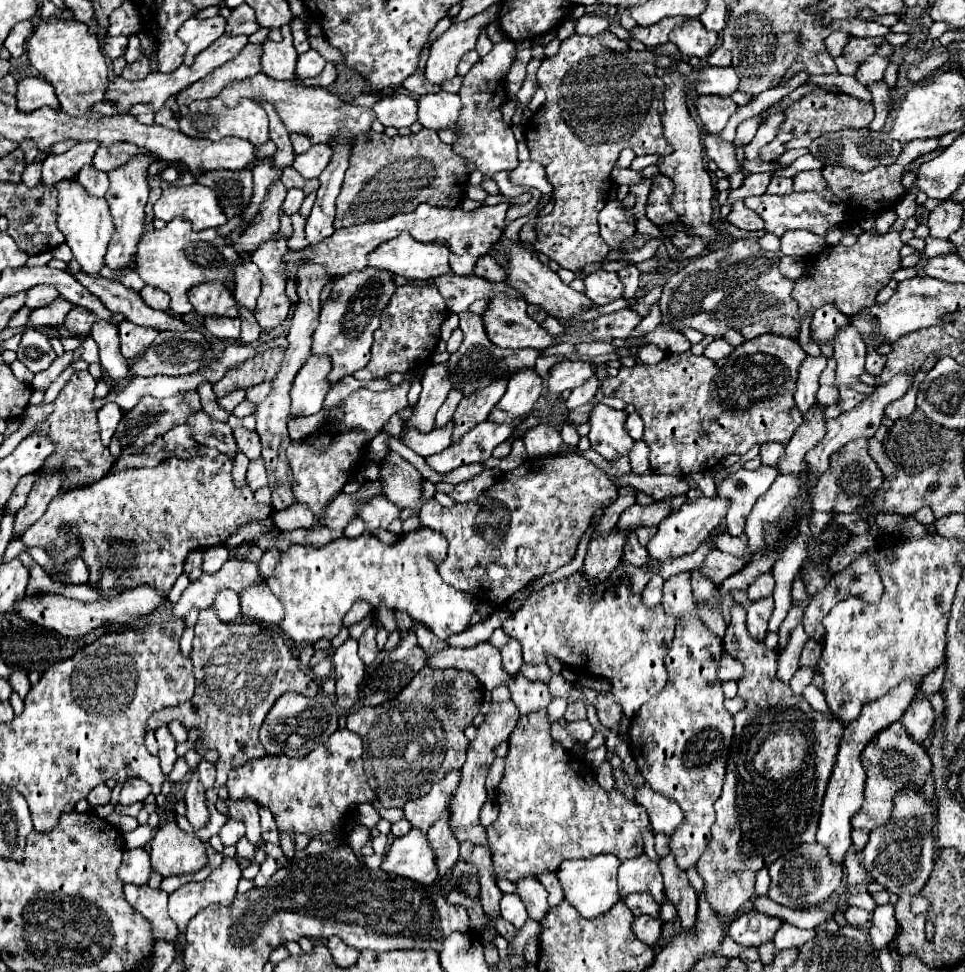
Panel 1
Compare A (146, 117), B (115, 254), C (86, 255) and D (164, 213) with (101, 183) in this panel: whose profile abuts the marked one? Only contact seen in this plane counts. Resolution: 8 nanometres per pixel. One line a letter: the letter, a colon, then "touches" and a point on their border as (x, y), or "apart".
A: apart
B: touches (108, 185)
C: touches (86, 190)
D: apart

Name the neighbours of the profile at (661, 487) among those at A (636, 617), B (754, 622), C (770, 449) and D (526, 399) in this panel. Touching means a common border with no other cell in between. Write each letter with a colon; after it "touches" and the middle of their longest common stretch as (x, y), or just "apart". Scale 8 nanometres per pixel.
A: apart
B: apart
C: apart
D: apart

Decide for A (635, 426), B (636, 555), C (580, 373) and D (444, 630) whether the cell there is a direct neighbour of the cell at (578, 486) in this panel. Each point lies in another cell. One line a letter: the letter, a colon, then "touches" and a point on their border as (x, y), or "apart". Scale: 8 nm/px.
A: apart
B: apart
C: apart
D: touches (444, 560)

